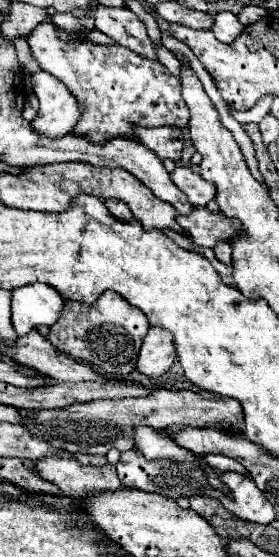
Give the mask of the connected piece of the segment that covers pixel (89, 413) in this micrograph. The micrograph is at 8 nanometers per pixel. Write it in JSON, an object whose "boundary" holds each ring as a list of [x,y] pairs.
{"boundary":[[[160,388],[156,392],[152,392],[150,396],[144,398],[120,398],[120,400],[96,400],[96,402],[86,402],[86,404],[72,404],[66,408],[58,408],[58,410],[38,410],[34,414],[34,424],[28,424],[28,430],[44,440],[48,440],[52,446],[56,448],[64,448],[68,452],[82,452],[82,454],[96,454],[102,456],[106,454],[110,448],[118,448],[120,452],[126,452],[130,448],[134,448],[134,436],[132,436],[132,428],[142,424],[142,426],[152,426],[156,430],[166,428],[166,426],[174,426],[174,424],[182,424],[182,426],[194,426],[194,428],[206,428],[212,424],[222,424],[226,430],[242,430],[244,428],[244,416],[242,416],[242,406],[232,400],[232,398],[220,398],[214,396],[210,392],[192,392],[192,390],[180,390],[180,392],[172,392],[166,388]]]}

